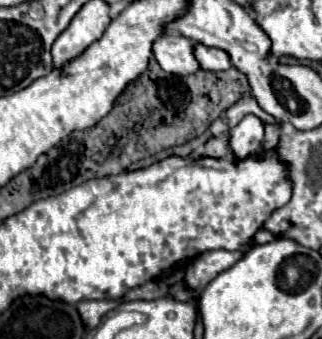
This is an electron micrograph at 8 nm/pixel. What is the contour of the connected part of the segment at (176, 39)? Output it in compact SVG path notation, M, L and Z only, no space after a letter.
M167 32L153 44L153 54L159 66L177 76L195 74L201 66L195 58L195 42L179 32Z

